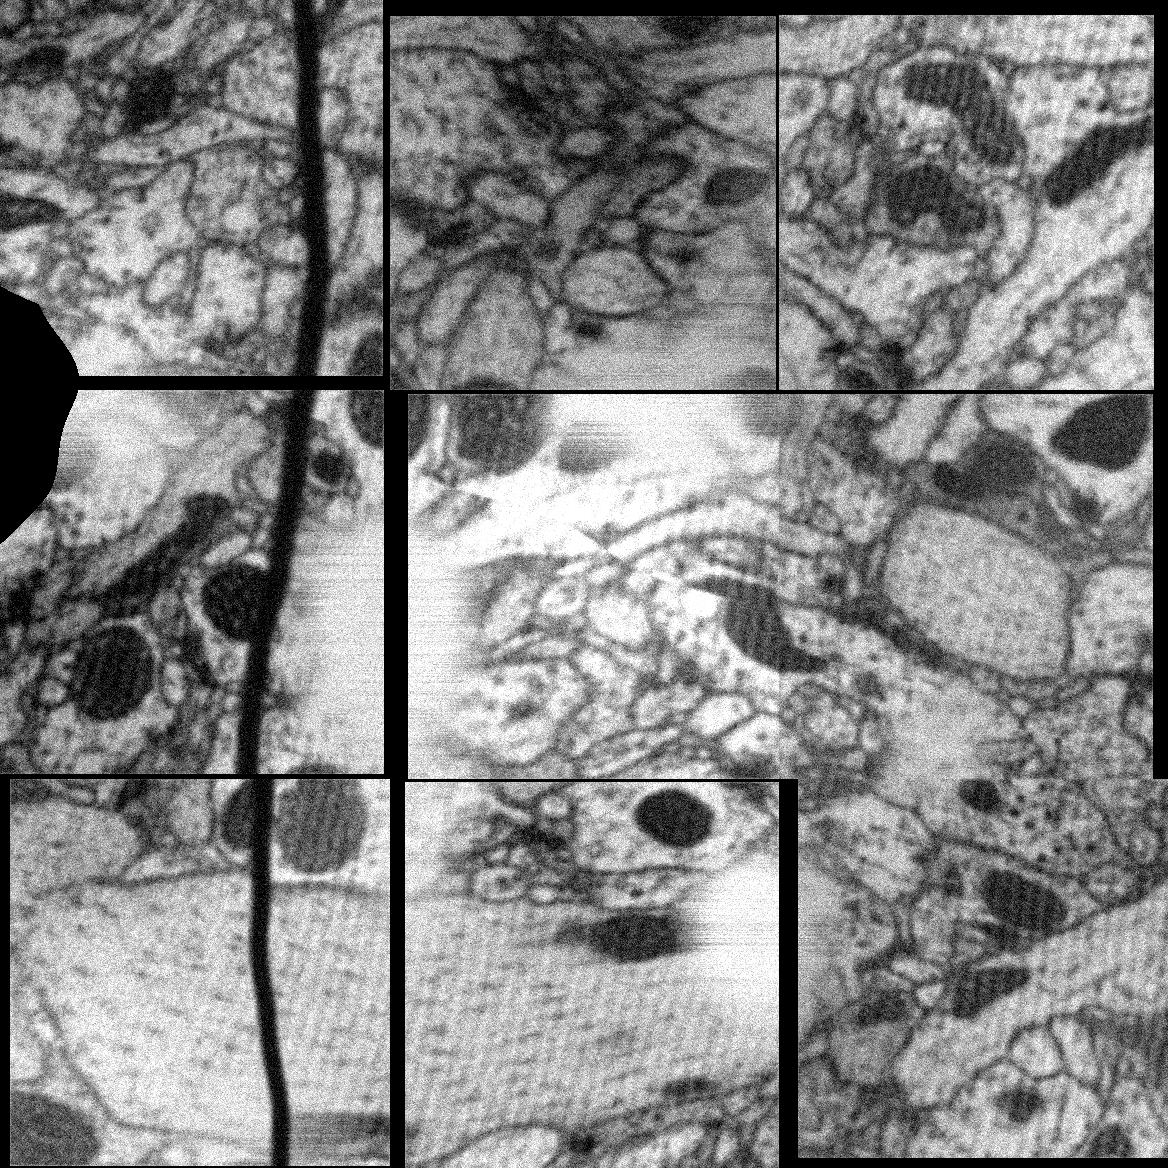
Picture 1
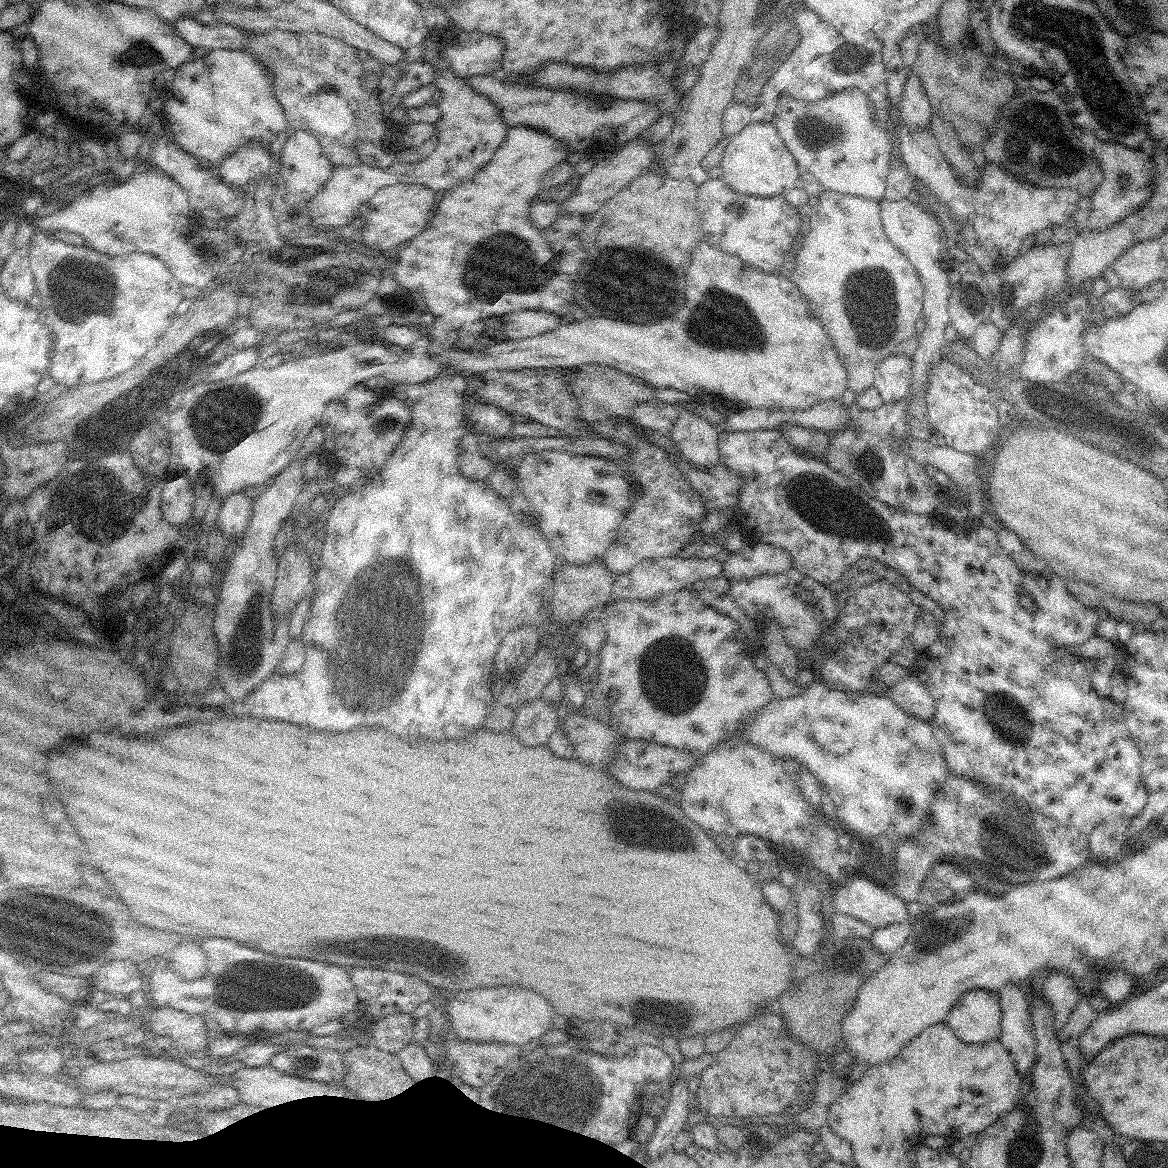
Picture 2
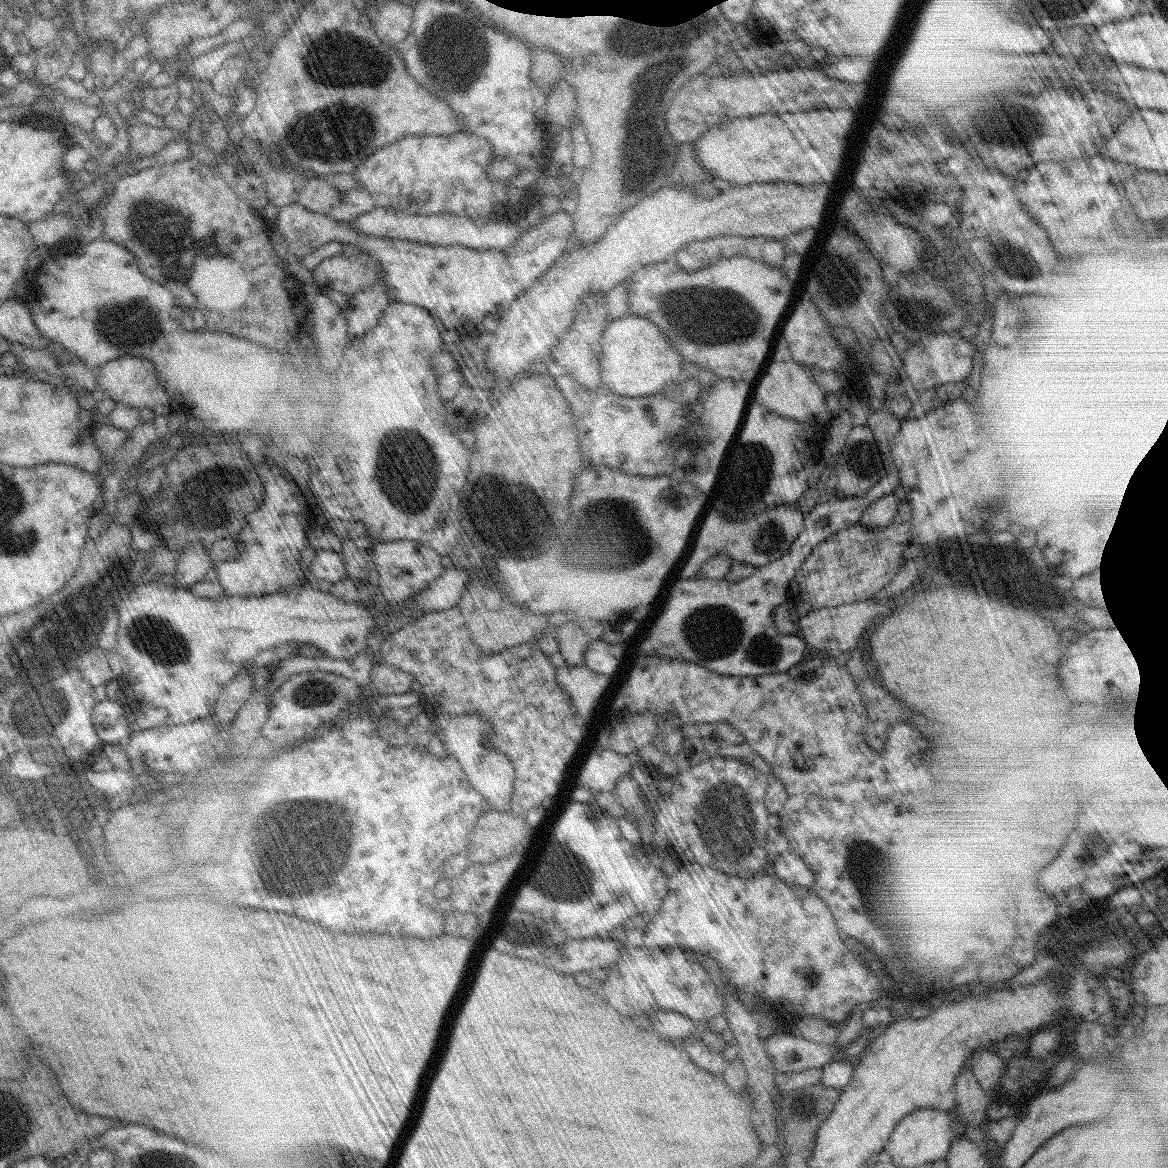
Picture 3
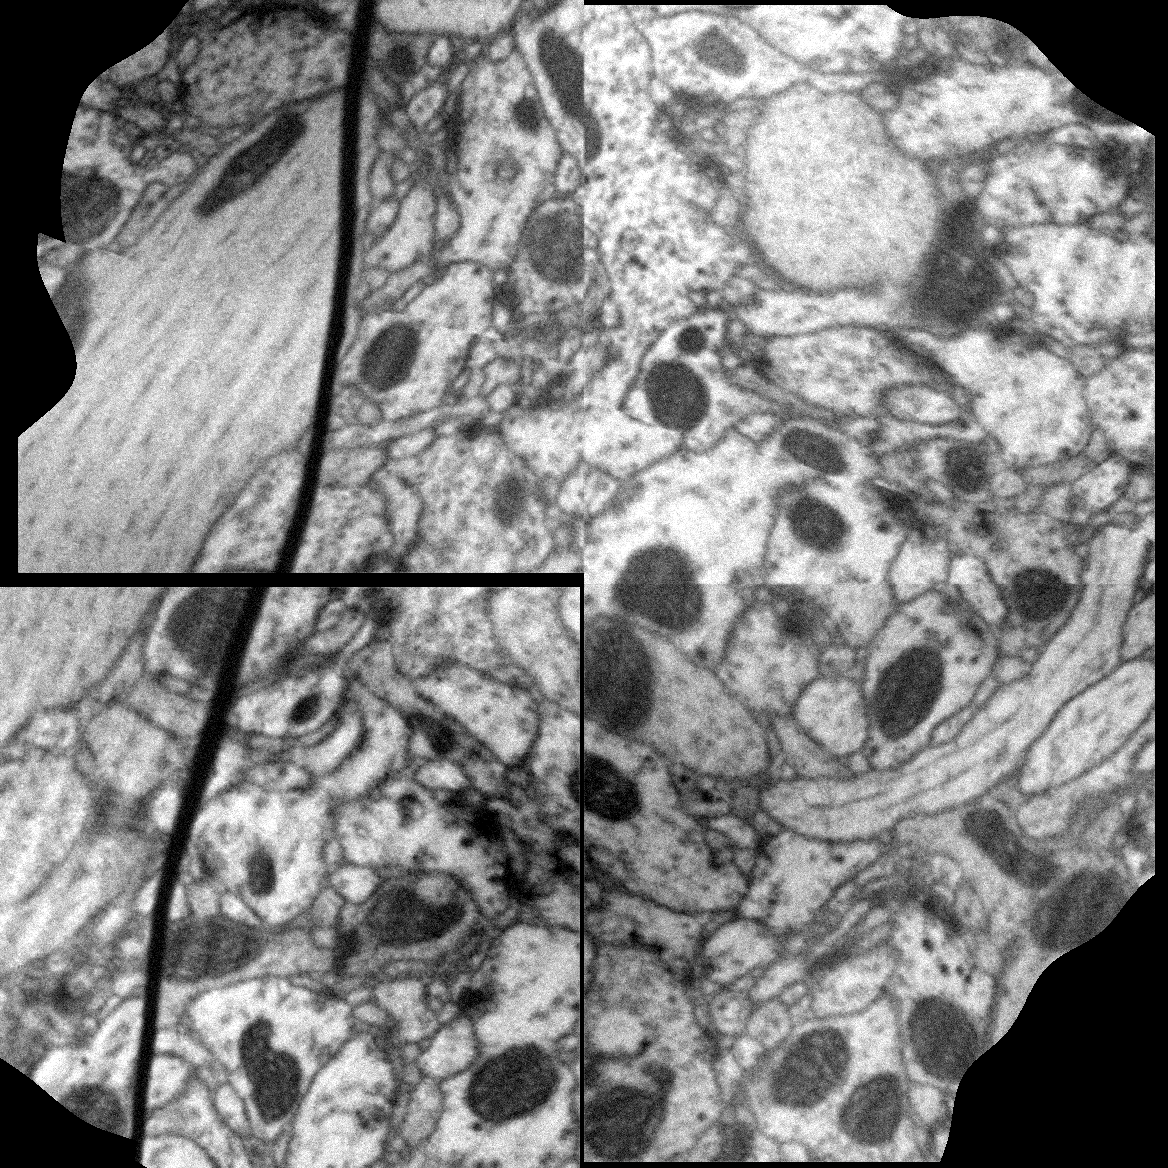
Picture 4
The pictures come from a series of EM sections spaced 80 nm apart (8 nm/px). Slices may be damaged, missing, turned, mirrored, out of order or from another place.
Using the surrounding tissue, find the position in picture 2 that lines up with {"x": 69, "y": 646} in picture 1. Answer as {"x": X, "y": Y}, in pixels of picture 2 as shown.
{"x": 43, "y": 480}

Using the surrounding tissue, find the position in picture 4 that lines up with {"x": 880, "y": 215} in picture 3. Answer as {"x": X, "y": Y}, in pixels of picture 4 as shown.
{"x": 1121, "y": 589}

